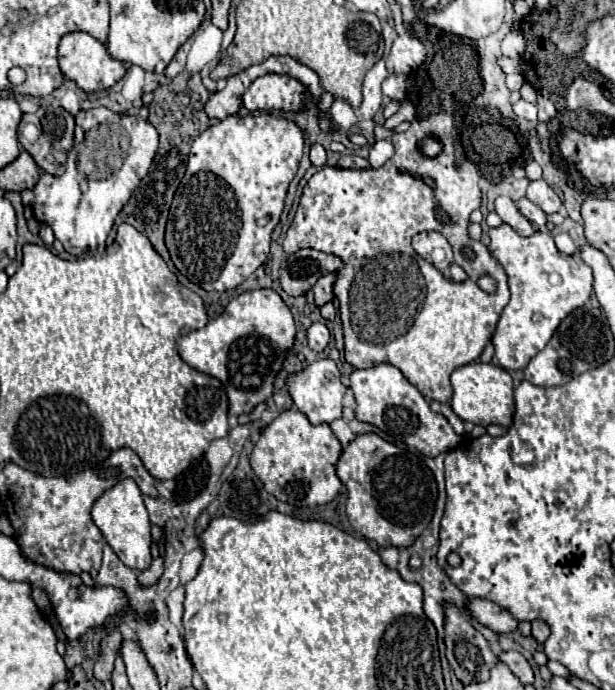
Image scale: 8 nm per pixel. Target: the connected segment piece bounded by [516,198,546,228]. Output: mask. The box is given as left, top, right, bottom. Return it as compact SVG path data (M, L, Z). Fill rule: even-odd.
M520 198L520 200L516 202L516 206L518 206L518 210L520 210L536 228L546 226L546 214L544 214L534 202L530 202L528 198Z

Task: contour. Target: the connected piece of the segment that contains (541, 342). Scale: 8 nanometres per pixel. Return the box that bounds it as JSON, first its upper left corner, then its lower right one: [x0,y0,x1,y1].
[488,224,592,370]

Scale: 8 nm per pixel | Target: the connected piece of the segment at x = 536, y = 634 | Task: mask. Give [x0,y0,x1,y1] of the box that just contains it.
[532,620,550,644]

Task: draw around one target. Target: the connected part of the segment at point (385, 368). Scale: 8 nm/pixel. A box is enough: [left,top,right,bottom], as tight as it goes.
[350,364,462,456]

